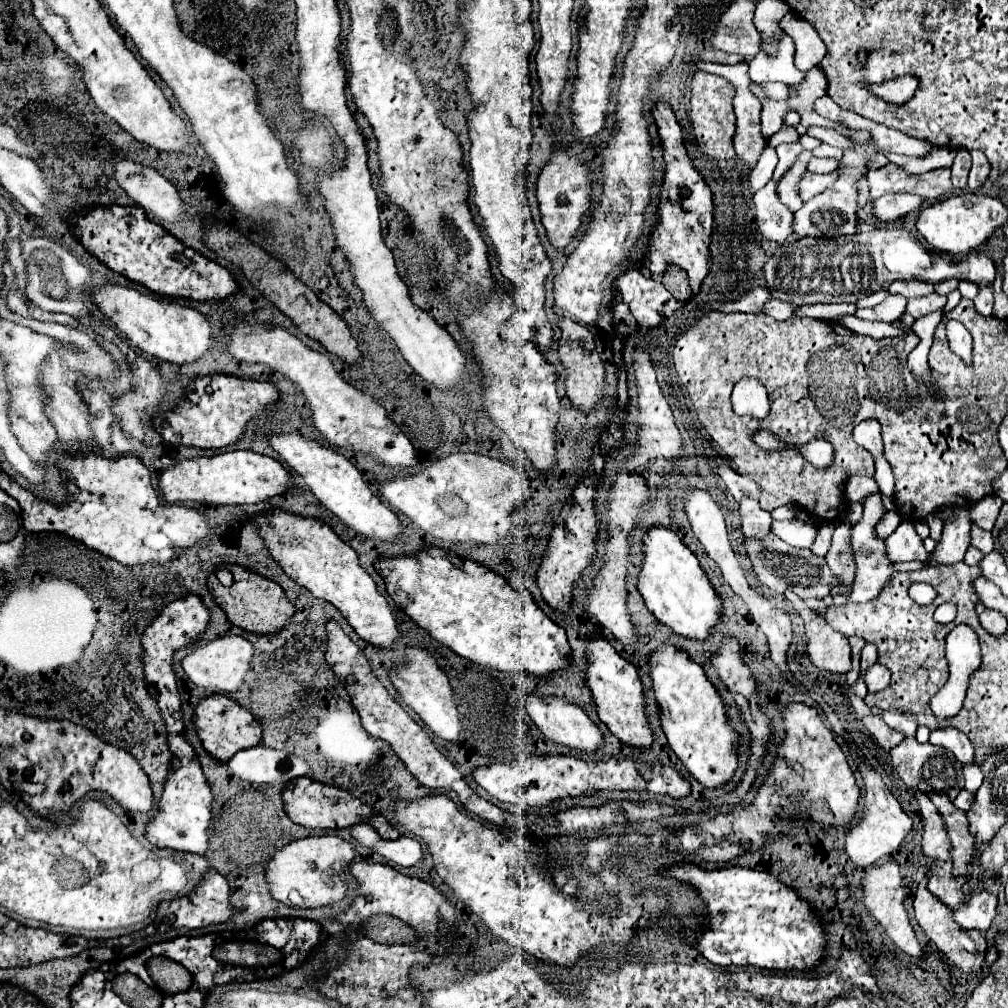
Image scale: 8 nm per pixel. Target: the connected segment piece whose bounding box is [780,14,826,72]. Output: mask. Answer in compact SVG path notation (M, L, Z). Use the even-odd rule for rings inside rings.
M788 14L786 18L780 20L780 28L788 36L792 36L792 40L796 44L798 58L794 60L794 64L798 70L808 72L810 68L814 68L822 62L822 58L826 56L826 46L820 40L818 32L802 16L794 18L794 14Z

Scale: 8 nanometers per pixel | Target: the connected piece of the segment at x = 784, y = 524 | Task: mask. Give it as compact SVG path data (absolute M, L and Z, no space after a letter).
M774 520L772 532L790 546L812 548L818 530L812 524L812 520L806 520L806 522L802 522L802 520Z

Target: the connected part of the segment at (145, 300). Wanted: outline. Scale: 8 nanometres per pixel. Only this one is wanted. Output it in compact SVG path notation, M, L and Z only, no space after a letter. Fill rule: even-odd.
M118 284L102 286L94 294L94 302L118 326L118 330L128 336L134 346L160 360L172 364L192 364L198 362L212 346L212 326L206 316L194 308L186 308L174 302L160 302L148 294L140 294Z

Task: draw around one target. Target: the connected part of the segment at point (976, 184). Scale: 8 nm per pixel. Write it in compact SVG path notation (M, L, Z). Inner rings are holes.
M972 150L972 170L970 170L970 176L968 176L968 190L976 192L984 186L984 182L988 180L988 174L990 174L990 164L988 164L988 158L984 156L984 152L980 150Z

